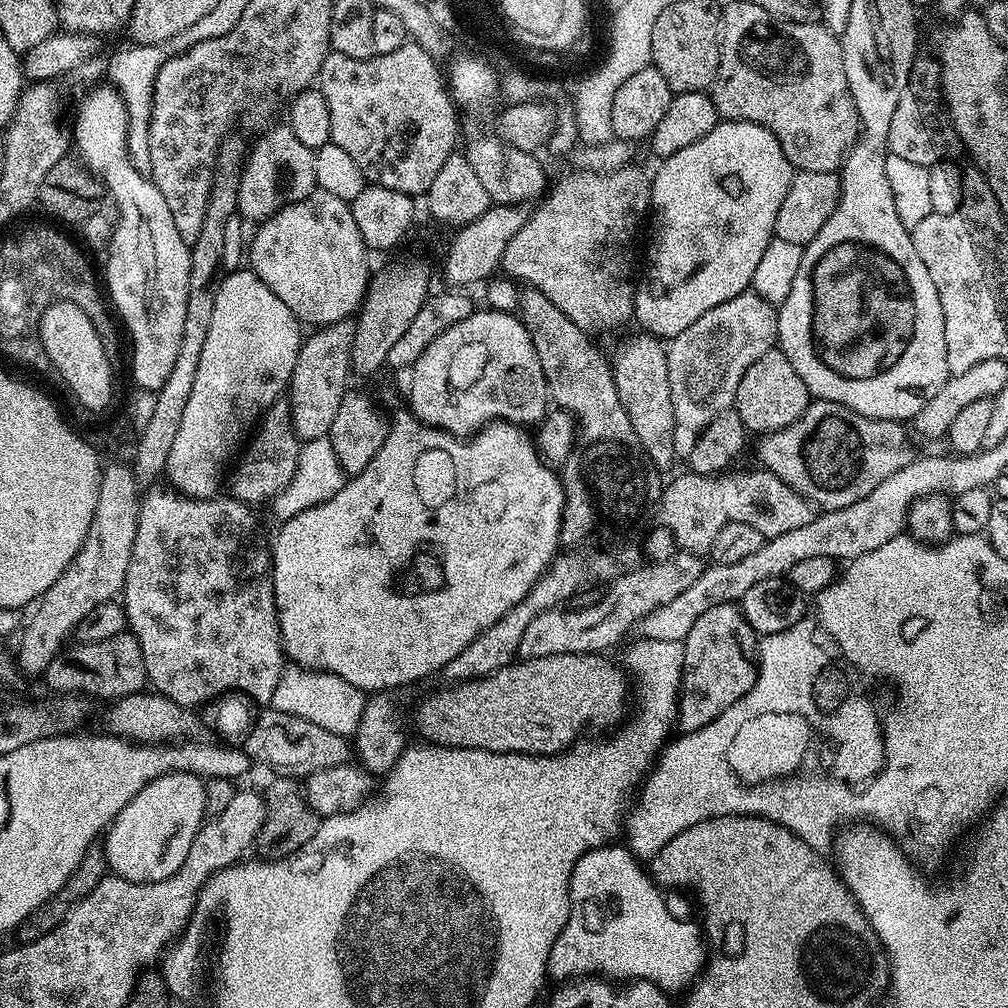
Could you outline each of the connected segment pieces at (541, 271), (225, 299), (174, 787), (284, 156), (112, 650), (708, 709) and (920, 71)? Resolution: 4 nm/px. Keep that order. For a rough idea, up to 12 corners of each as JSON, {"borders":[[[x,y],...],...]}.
{"borders":[[[577,170],[503,271],[583,332],[631,321],[652,176]],[[255,272],[221,279],[166,480],[221,491],[285,395],[300,321]],[[154,778],[112,819],[108,867],[170,878],[206,819],[205,781]],[[274,125],[243,161],[239,215],[317,191],[315,151]],[[125,630],[55,656],[56,694],[107,702],[145,691],[142,646]],[[739,603],[684,645],[678,728],[702,730],[756,684],[758,633]],[[940,61],[913,64],[888,152],[927,169],[959,161]]]}

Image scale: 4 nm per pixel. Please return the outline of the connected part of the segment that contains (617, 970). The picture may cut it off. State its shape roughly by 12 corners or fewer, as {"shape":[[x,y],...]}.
{"shape":[[631,848],[590,850],[550,950],[556,982],[597,974],[669,994],[706,963]]}

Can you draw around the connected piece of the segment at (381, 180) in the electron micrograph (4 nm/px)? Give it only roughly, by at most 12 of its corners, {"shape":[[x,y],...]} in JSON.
{"shape":[[413,42],[329,51],[331,143],[368,184],[423,197],[458,109]]}

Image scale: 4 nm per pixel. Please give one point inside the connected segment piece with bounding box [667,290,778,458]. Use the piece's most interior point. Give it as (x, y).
(706, 362)

